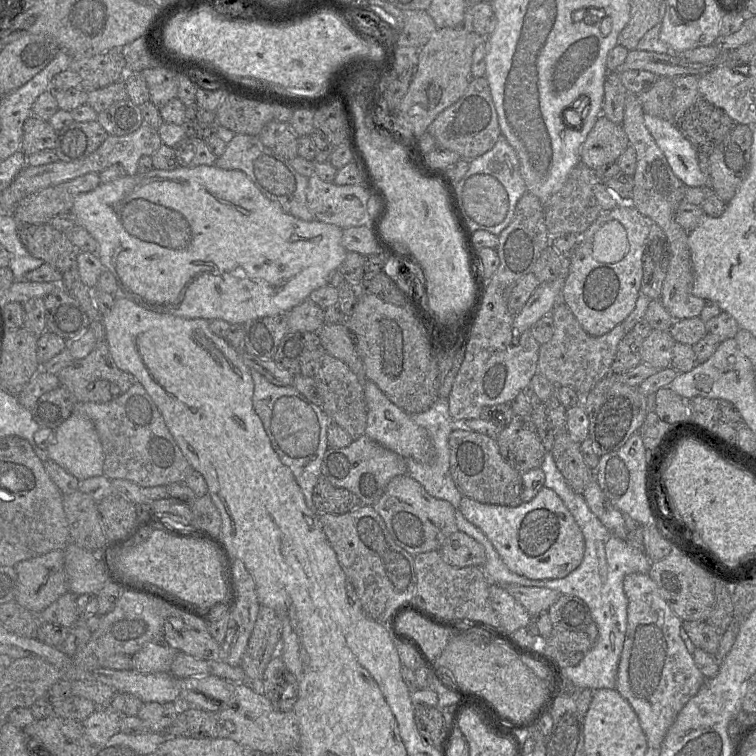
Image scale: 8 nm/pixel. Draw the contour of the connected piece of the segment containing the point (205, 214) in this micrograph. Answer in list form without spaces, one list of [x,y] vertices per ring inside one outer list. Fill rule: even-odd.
[[[216,165],[179,166],[174,170],[153,168],[147,173],[126,175],[108,183],[100,183],[94,190],[76,196],[71,213],[77,225],[84,227],[98,242],[98,257],[105,269],[114,275],[120,296],[145,309],[187,319],[221,319],[233,325],[288,313],[308,299],[312,291],[328,284],[329,276],[338,270],[347,255],[342,245],[343,229],[315,219],[304,221],[284,212],[280,204],[267,198],[244,172],[226,170]]]

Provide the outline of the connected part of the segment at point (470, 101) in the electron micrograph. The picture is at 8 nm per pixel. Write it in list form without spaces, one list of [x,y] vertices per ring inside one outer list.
[[[484,76],[472,78],[462,97],[441,112],[430,124],[427,132],[441,147],[466,160],[475,159],[492,149],[501,135],[501,130],[487,79]]]

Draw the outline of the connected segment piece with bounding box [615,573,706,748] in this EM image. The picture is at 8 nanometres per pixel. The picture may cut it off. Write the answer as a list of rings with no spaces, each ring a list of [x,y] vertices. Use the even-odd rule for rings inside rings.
[[[628,574],[623,589],[628,600],[627,629],[615,688],[637,714],[648,747],[660,748],[678,713],[706,679],[680,637],[681,619],[670,609],[650,576]]]

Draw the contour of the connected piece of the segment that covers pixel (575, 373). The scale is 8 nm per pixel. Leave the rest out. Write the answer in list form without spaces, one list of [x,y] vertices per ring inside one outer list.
[[[561,300],[551,311],[551,316],[554,333],[552,338],[539,348],[538,374],[545,377],[554,387],[572,388],[583,398],[611,373],[611,365],[615,359],[618,344],[627,332],[623,324],[619,324],[600,337],[590,336]]]

